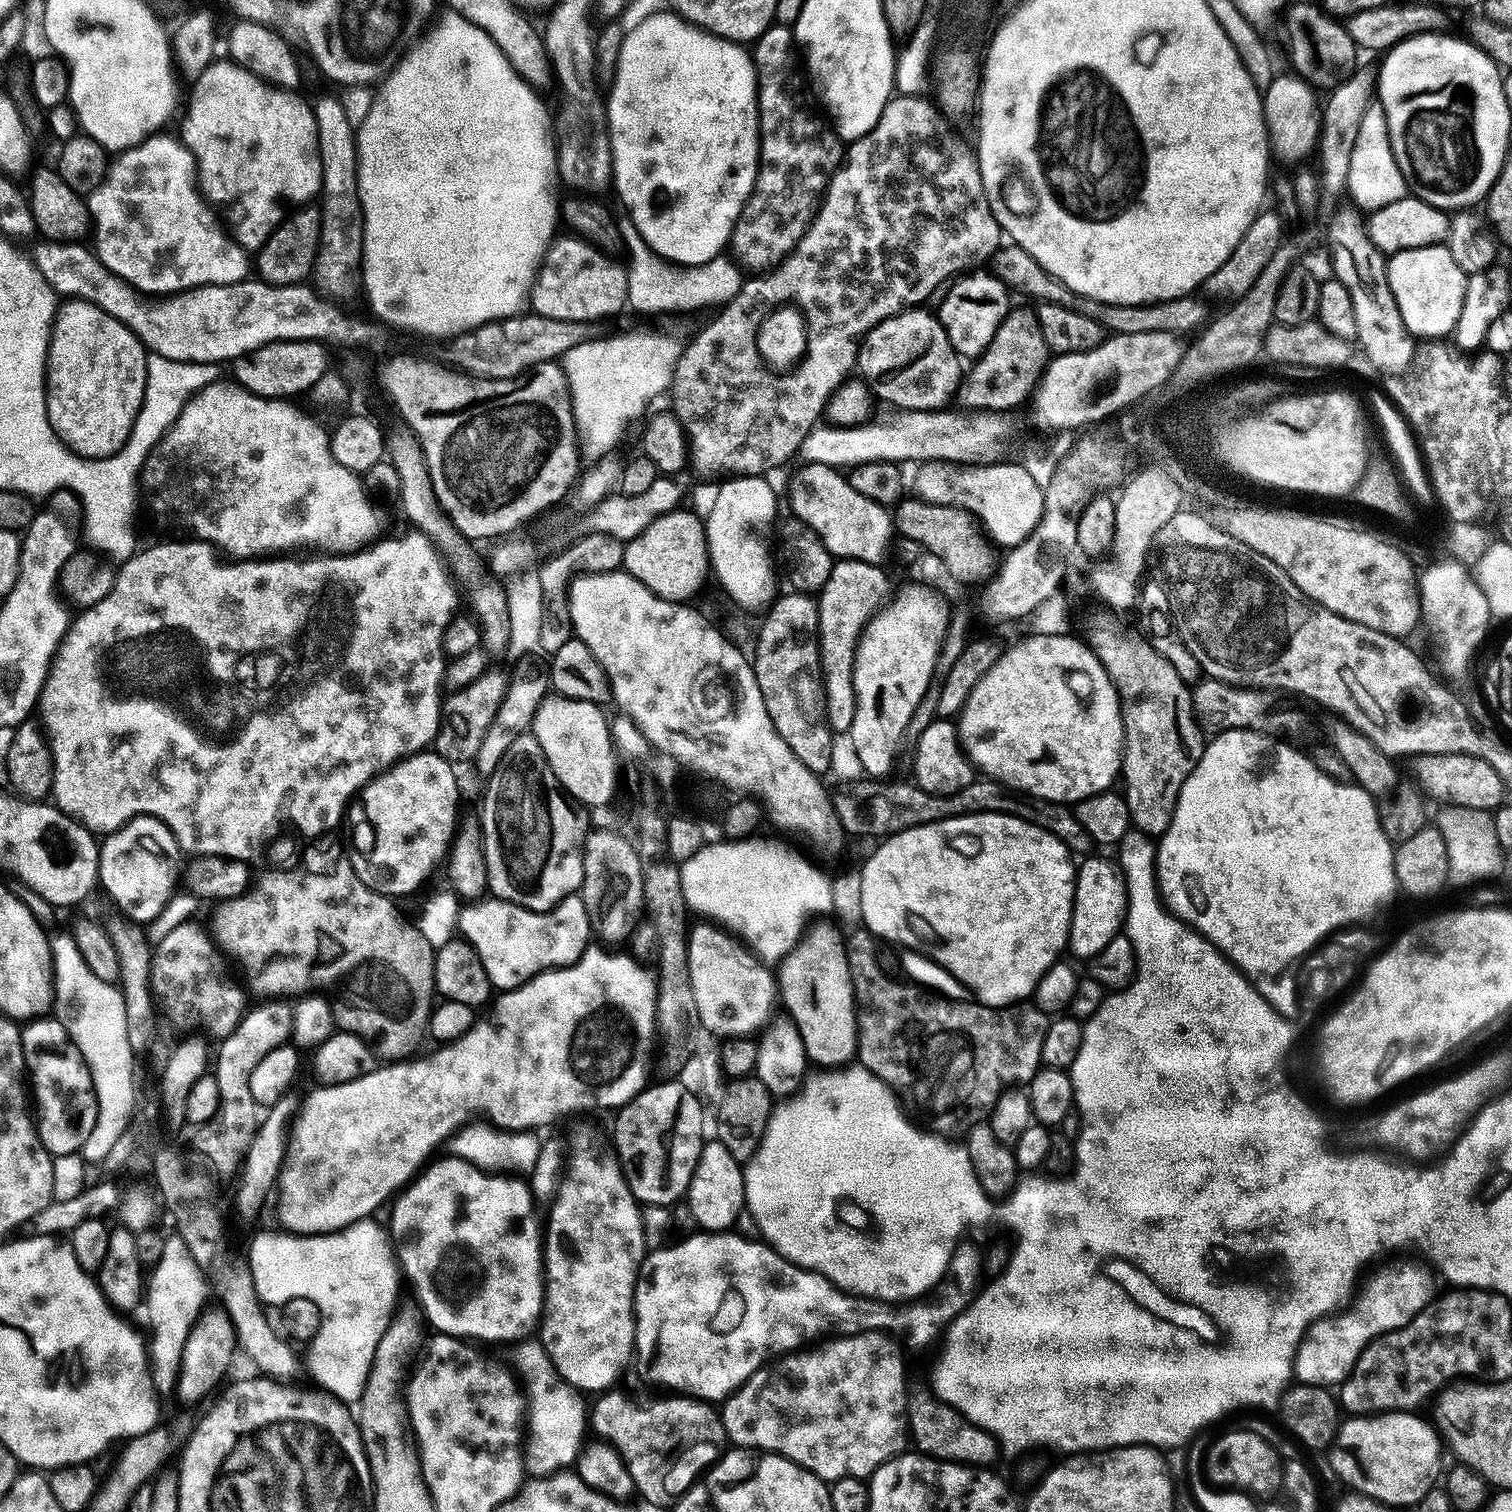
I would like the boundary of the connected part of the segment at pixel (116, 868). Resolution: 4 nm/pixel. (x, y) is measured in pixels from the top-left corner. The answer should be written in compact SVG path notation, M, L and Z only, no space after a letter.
M135 816L128 824L124 824L116 832L109 832L100 844L99 887L108 891L108 896L117 904L119 911L127 919L135 920L144 926L154 919L178 888L178 873L182 868L182 853L174 834L157 816Z

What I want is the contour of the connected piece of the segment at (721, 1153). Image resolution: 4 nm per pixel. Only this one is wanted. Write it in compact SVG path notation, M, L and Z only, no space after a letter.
M712 1138L705 1143L698 1166L694 1166L694 1174L690 1178L686 1203L697 1225L706 1232L727 1232L742 1215L741 1209L745 1207L744 1169L741 1161L736 1160L720 1140Z

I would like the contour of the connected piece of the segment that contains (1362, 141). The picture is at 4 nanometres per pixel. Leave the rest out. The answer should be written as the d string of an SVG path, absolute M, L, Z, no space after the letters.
M1373 106L1363 115L1362 126L1358 126L1358 138L1354 141L1354 154L1350 154L1346 172L1348 190L1353 198L1351 201L1359 209L1375 210L1390 206L1390 202L1398 202L1409 195L1408 183L1402 178L1402 170L1398 170L1398 162L1394 162L1394 150L1390 146L1390 134L1383 108Z

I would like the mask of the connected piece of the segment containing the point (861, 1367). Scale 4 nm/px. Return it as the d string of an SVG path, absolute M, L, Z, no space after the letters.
M876 1331L855 1332L853 1336L837 1335L836 1340L832 1340L833 1338L825 1339L815 1346L805 1346L765 1364L737 1392L732 1393L727 1400L723 1401L720 1420L724 1423L725 1437L738 1448L750 1448L757 1452L778 1454L782 1458L810 1470L819 1480L825 1482L841 1480L843 1476L871 1478L874 1470L878 1470L878 1466L882 1466L890 1458L899 1456L910 1444L910 1433L908 1431L908 1394L910 1388L909 1385L904 1385L905 1353L898 1346L894 1346L891 1335L887 1331Z

